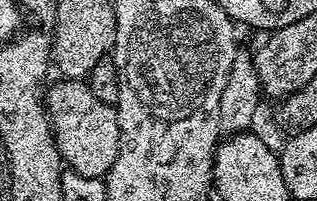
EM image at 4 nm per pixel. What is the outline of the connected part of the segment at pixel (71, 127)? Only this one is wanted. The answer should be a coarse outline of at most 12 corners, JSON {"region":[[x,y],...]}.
{"region":[[62,78],[44,96],[62,162],[104,178],[118,156],[114,104]]}

